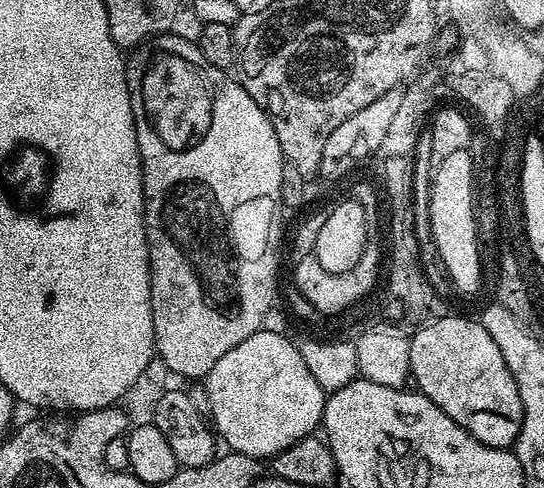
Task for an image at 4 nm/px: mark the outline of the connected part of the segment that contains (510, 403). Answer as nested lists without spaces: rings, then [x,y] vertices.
[[[446,316],[420,326],[409,341],[410,377],[413,382],[415,378],[418,393],[433,400],[445,416],[457,420],[481,444],[502,450],[514,447],[523,423],[517,380],[513,380],[501,348],[482,324],[474,317]]]

